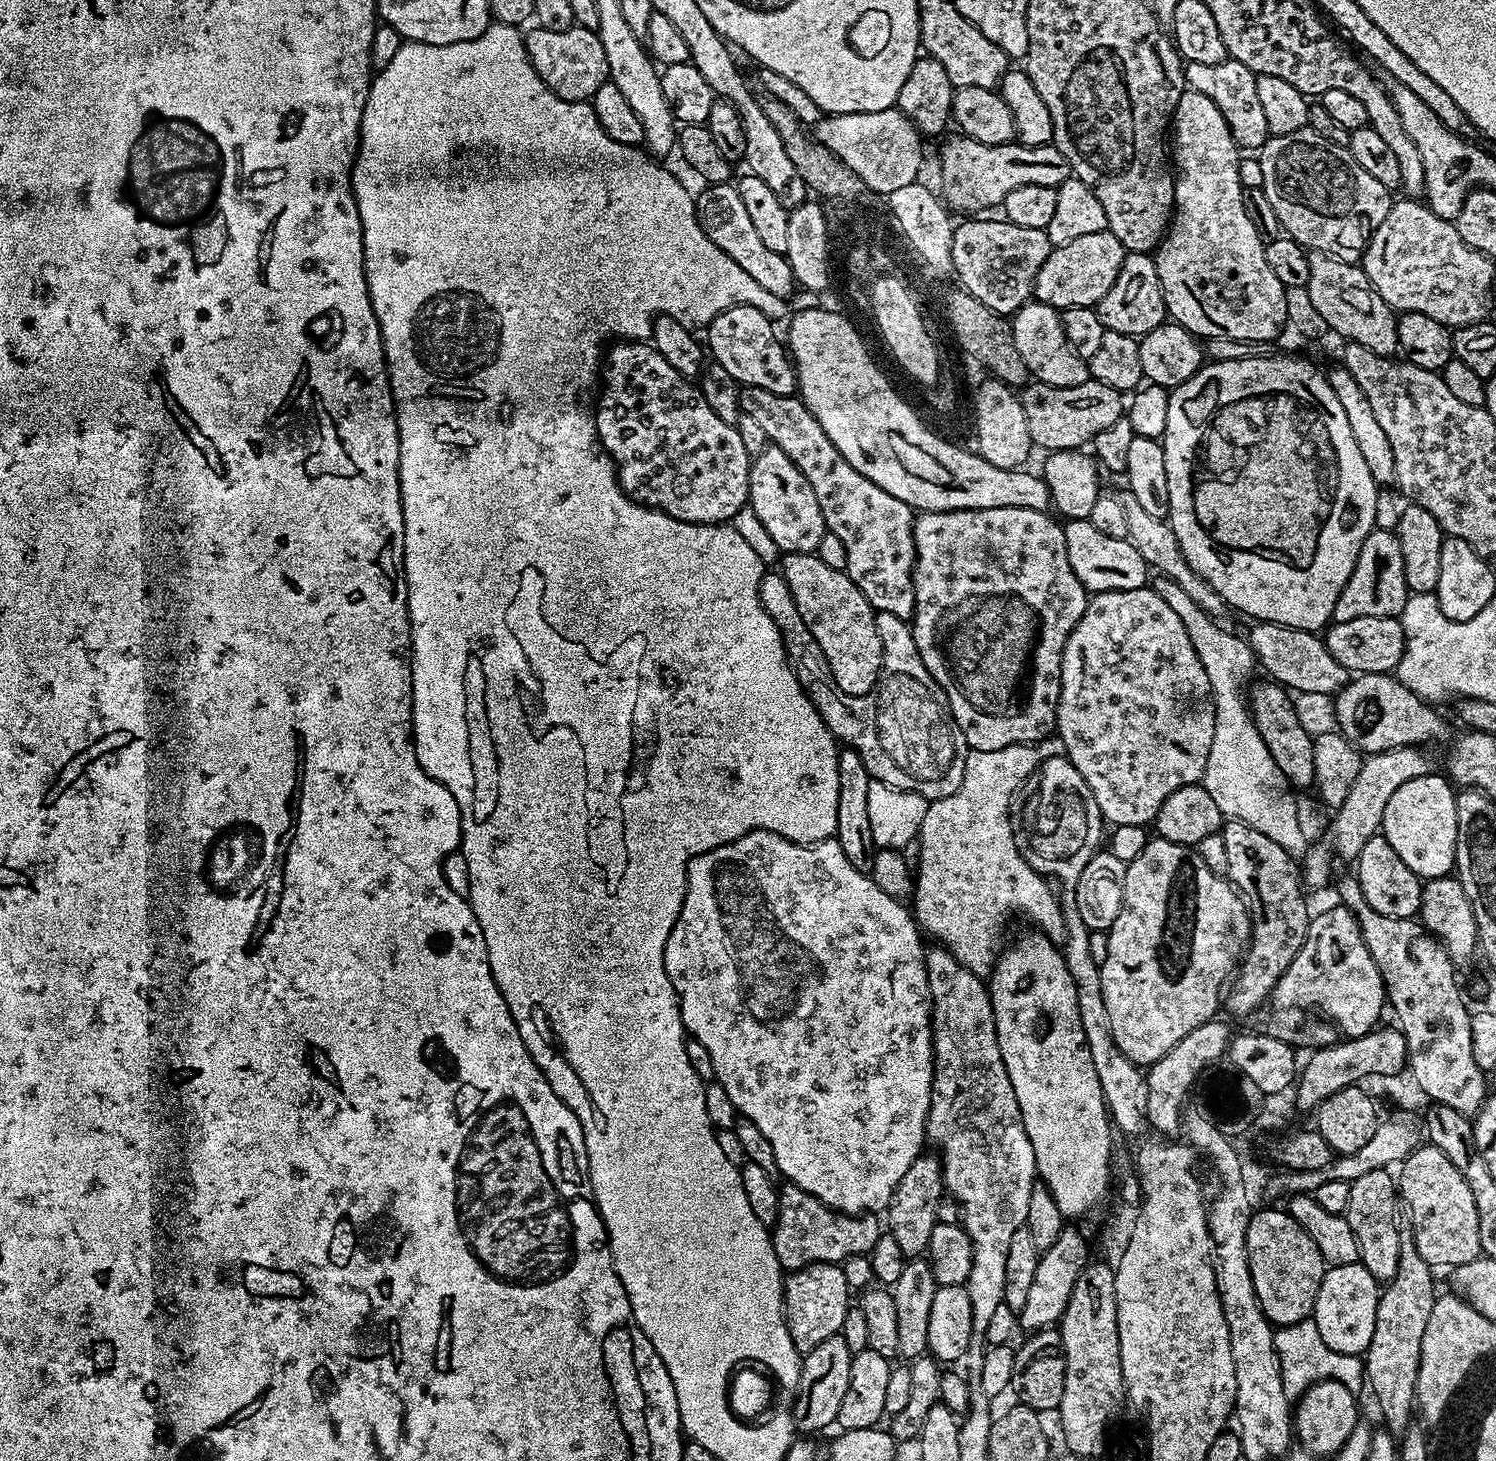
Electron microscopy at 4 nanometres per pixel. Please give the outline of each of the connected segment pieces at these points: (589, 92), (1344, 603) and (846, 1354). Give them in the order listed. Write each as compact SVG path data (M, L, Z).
M532 26L528 30L524 45L542 82L546 82L546 86L563 100L591 101L598 86L608 80L606 53L602 51L602 42L596 37L595 31L579 26L566 30L546 30Z
M1373 528L1358 550L1354 570L1340 592L1338 602L1332 611L1335 622L1350 622L1350 618L1386 618L1399 617L1406 606L1410 589L1406 582L1406 570L1402 562L1402 546L1395 531L1386 528Z
M840 1335L818 1342L814 1350L803 1353L800 1366L800 1387L794 1400L794 1428L800 1432L820 1432L836 1424L838 1406L846 1398L846 1386L850 1386L850 1366L853 1352Z

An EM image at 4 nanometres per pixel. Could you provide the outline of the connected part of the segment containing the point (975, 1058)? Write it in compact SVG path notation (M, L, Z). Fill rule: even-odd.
M932 946L924 953L924 965L926 966L926 978L932 995L932 1097L928 1107L928 1126L926 1136L929 1141L936 1143L935 1151L940 1157L940 1170L944 1177L944 1186L947 1195L953 1196L960 1203L964 1211L962 1227L972 1243L972 1265L966 1281L966 1287L970 1294L970 1306L972 1307L972 1334L973 1337L983 1338L986 1334L986 1326L990 1326L990 1317L1000 1304L1004 1303L1004 1283L1006 1282L1006 1254L1010 1250L1010 1238L1014 1238L1014 1230L1025 1227L1030 1206L1030 1190L1037 1181L1036 1159L1034 1158L1034 1146L1024 1129L1022 1114L1018 1110L1018 1098L1014 1098L1014 1086L1010 1082L1010 1074L1006 1074L1006 1066L1002 1062L1002 1054L996 1037L996 1023L994 1022L994 1010L992 999L988 997L985 981L975 976L966 966L962 966L949 954L943 946Z

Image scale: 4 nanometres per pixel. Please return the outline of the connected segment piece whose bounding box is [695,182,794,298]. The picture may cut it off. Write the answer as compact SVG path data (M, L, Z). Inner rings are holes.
M709 184L701 187L699 196L695 197L696 217L700 229L734 262L738 262L740 271L749 281L753 280L764 292L769 292L772 298L778 296L788 297L794 291L792 267L788 264L788 257L770 250L763 244L761 236L755 230L750 219L746 205L742 202L742 194L738 194L736 184Z

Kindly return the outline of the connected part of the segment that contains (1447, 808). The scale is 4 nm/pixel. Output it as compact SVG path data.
M1436 775L1402 782L1402 786L1390 794L1390 802L1386 802L1384 816L1380 819L1382 835L1390 846L1394 846L1394 854L1398 854L1398 858L1402 858L1402 862L1406 862L1406 866L1425 881L1449 875L1456 862L1456 792L1443 775Z

